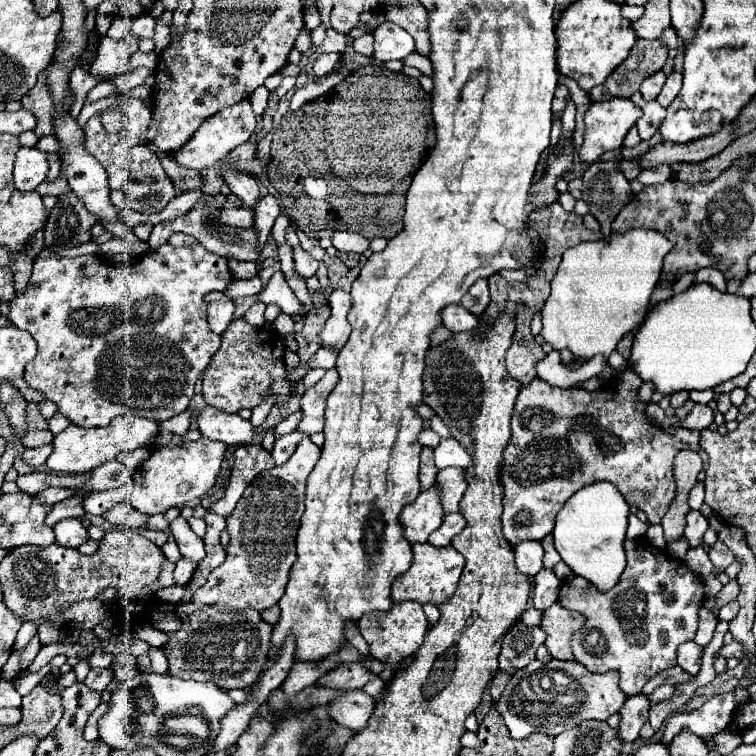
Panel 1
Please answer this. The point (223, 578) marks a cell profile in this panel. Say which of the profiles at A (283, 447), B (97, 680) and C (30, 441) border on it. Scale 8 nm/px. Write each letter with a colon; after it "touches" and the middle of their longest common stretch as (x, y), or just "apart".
A: touches (292, 452)
B: apart
C: apart

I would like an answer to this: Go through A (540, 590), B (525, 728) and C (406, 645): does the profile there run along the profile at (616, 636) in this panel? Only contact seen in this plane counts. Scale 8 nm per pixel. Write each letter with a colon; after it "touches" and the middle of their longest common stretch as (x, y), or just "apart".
A: touches (559, 590)
B: touches (604, 672)
C: apart

